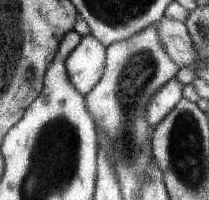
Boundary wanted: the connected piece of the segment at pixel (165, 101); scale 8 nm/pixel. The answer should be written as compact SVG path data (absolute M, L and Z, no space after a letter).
M172 78L150 98L148 106L146 106L146 114L144 118L148 120L148 124L156 126L163 118L178 104L182 99L183 84L180 84L176 78Z

